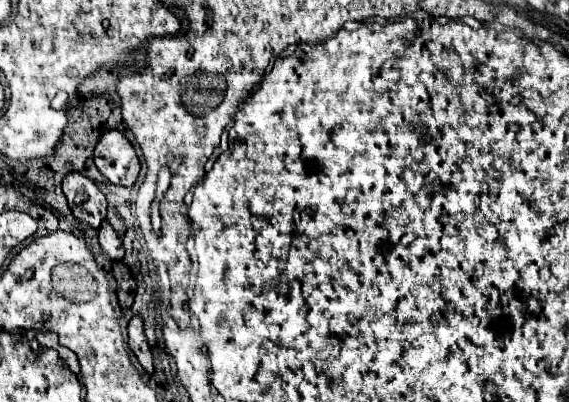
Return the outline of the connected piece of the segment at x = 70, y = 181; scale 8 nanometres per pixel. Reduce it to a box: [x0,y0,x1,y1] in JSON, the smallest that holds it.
[63,172,107,228]

